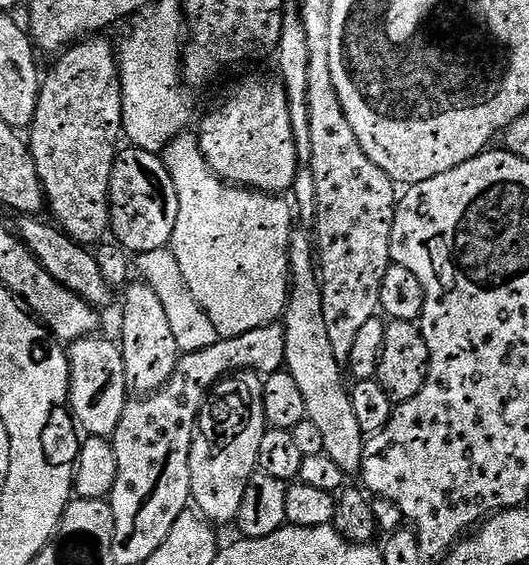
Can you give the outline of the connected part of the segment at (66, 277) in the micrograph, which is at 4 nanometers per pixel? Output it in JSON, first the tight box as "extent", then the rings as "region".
{"extent":[16,215,112,311],"region":[[[26,215],[19,220],[22,222],[16,225],[16,232],[23,243],[32,251],[32,255],[36,255],[36,259],[40,259],[44,271],[48,271],[48,275],[52,275],[52,279],[64,283],[64,287],[68,287],[68,291],[80,295],[95,309],[105,311],[110,305],[112,286],[108,283],[108,279],[104,279],[97,256],[87,246],[73,241],[67,233],[63,233],[58,228],[57,224],[45,225],[44,222],[38,220],[42,219],[34,215]]]}

